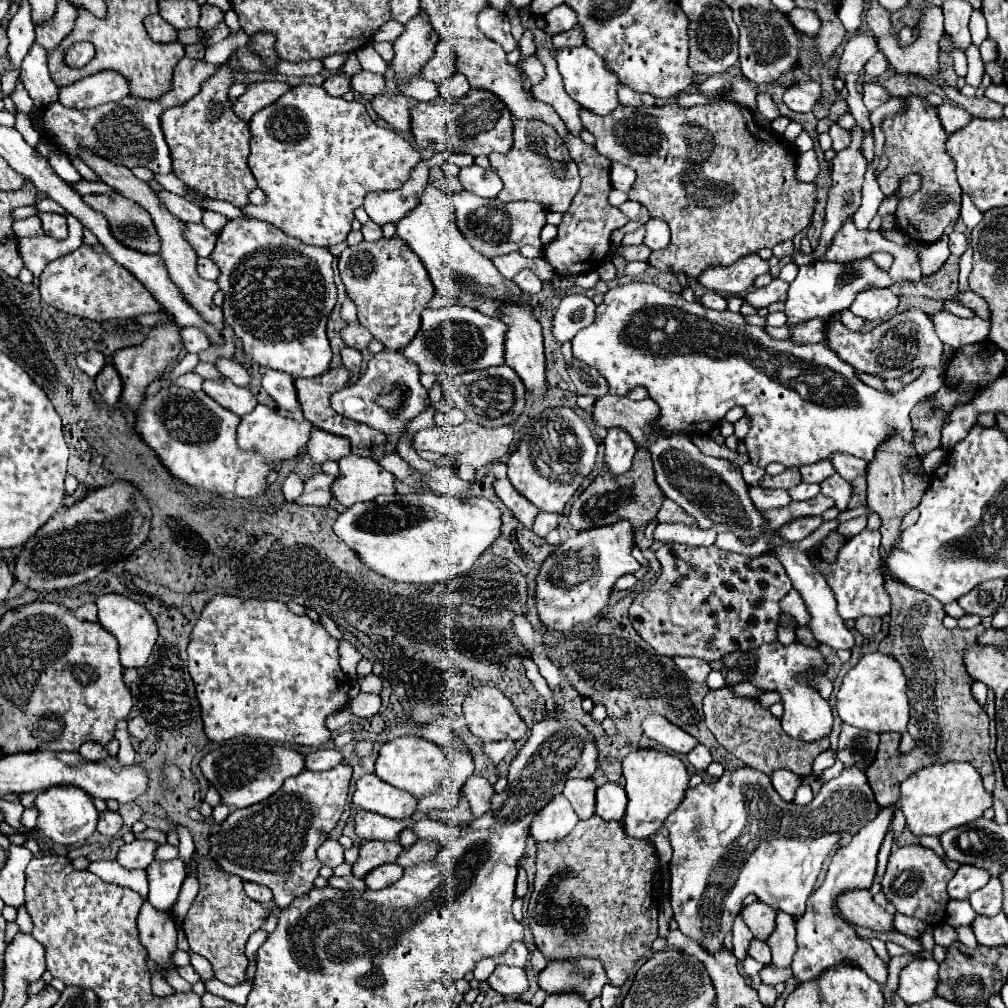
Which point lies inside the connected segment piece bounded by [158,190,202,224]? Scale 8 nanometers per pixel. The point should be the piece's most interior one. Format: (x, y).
(182, 208)

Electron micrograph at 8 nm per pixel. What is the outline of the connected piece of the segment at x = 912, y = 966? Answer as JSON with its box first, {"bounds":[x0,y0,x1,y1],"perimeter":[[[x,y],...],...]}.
{"bounds":[898,960,938,1004],"perimeter":[[[914,960],[900,972],[898,996],[908,1004],[920,1004],[936,996],[938,986],[938,962],[936,960]]]}

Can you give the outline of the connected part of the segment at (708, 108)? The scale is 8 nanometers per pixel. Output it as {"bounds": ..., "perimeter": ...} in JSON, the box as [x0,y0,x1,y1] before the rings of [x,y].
{"bounds":[580,94,818,278],"perimeter":[[[714,94],[708,104],[692,106],[692,108],[678,108],[676,104],[640,106],[640,108],[618,106],[618,108],[614,108],[614,112],[606,114],[606,116],[596,116],[596,114],[588,112],[588,108],[580,108],[580,118],[584,122],[584,128],[588,128],[594,134],[594,138],[596,138],[596,144],[594,146],[596,146],[596,150],[602,156],[606,156],[612,162],[630,166],[636,172],[638,178],[636,178],[636,182],[634,182],[628,198],[640,202],[642,206],[646,206],[648,212],[650,212],[650,216],[662,218],[662,220],[668,222],[670,232],[672,232],[672,242],[668,244],[668,248],[652,252],[650,254],[650,260],[648,260],[654,268],[658,268],[662,272],[668,272],[672,268],[674,274],[686,272],[690,278],[698,278],[698,274],[704,268],[708,268],[708,266],[728,266],[728,264],[736,262],[742,256],[748,256],[748,254],[758,252],[760,248],[774,248],[776,244],[780,244],[784,240],[792,240],[800,230],[804,230],[810,224],[810,220],[814,216],[816,198],[818,198],[818,186],[816,186],[816,182],[800,182],[796,178],[796,160],[798,160],[796,148],[790,146],[790,144],[786,144],[780,134],[774,134],[772,130],[762,128],[756,122],[756,116],[748,108],[744,108],[744,106],[740,106],[736,102],[730,102],[724,96],[720,96],[720,94]]]}

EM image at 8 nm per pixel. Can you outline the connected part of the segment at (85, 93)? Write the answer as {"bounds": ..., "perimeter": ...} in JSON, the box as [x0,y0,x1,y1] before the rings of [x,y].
{"bounds":[58,72,128,108],"perimeter":[[[98,72],[60,88],[58,100],[68,108],[94,108],[128,96],[128,82],[120,72]]]}

